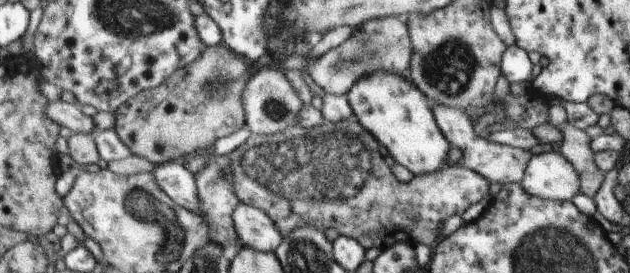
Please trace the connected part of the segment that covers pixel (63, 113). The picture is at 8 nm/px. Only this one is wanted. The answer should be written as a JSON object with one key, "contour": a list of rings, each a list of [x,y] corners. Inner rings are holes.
{"contour":[[[56,100],[48,105],[48,116],[61,127],[67,127],[74,134],[96,134],[95,121],[87,116],[78,104]]]}

